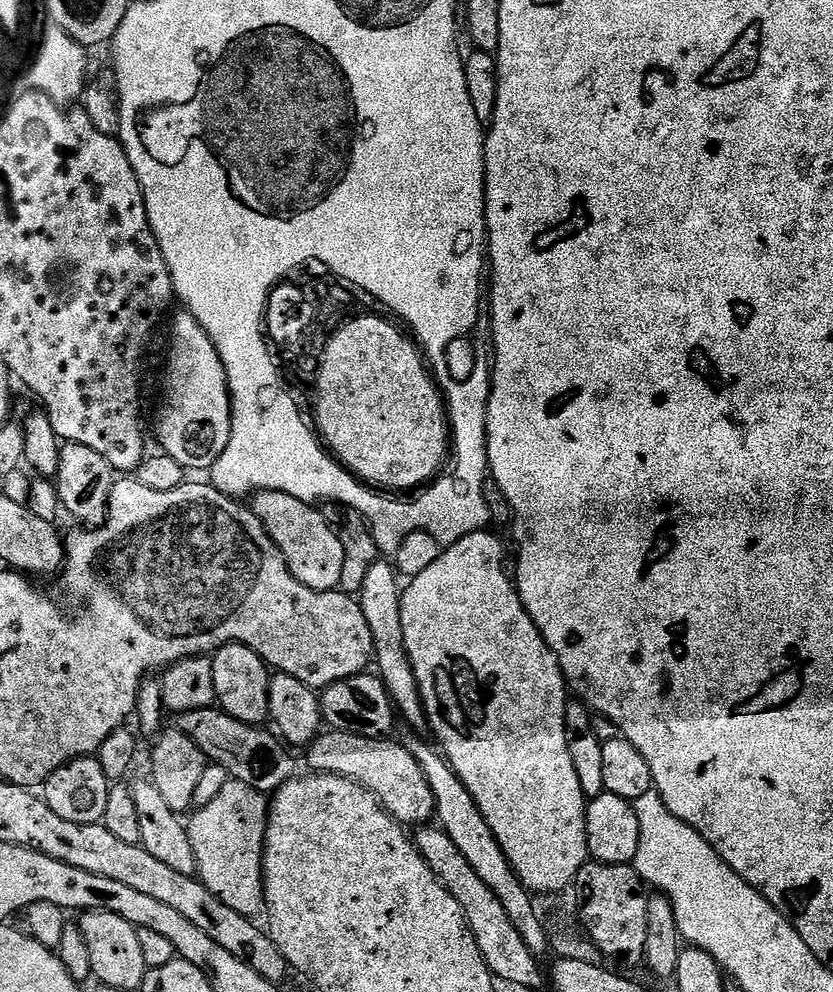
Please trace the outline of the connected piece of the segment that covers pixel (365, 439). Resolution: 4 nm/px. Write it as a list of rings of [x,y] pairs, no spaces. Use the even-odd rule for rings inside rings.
[[[356,320],[332,340],[332,348],[324,356],[324,372],[320,372],[320,424],[336,452],[352,464],[352,475],[384,490],[427,485],[445,467],[444,455],[450,452],[449,421],[440,404],[436,404],[436,392],[432,392],[428,376],[424,376],[416,352],[381,320]],[[348,344],[352,344],[352,356],[343,356]]]

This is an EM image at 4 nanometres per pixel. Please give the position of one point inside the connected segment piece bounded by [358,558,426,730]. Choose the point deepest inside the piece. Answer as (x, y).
(380, 596)

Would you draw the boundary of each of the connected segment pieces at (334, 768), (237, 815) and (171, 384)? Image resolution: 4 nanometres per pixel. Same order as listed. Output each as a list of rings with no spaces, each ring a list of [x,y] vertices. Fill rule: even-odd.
[[[360,730],[348,731],[352,732],[321,731],[306,748],[309,769],[312,772],[335,772],[358,782],[376,795],[385,812],[407,827],[418,828],[431,823],[436,812],[435,798],[414,755],[399,739],[388,740],[392,738],[365,734]]]
[[[228,779],[222,790],[207,806],[195,809],[192,820],[187,821],[190,846],[194,846],[196,876],[204,883],[206,890],[214,894],[230,910],[249,918],[259,917],[264,908],[264,835],[268,829],[269,797],[257,788],[252,788],[241,780]]]
[[[178,312],[171,317],[172,353],[164,372],[164,401],[160,404],[156,432],[160,435],[160,448],[176,460],[212,462],[226,450],[226,442],[230,442],[232,391],[228,389],[224,363],[210,334],[206,334],[191,312]]]

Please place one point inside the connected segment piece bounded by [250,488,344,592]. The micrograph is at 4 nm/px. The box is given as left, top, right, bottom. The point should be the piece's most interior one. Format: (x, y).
(312, 550)

